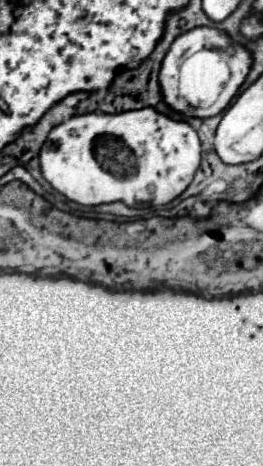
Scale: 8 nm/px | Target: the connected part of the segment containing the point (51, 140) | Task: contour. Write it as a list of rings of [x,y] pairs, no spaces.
[[[153,107],[123,111],[117,115],[73,115],[73,119],[51,129],[39,151],[42,176],[53,185],[53,189],[79,205],[101,205],[113,201],[123,201],[127,207],[137,207],[141,203],[151,203],[155,207],[167,205],[189,187],[199,161],[201,145],[197,131],[189,123],[173,121]]]

